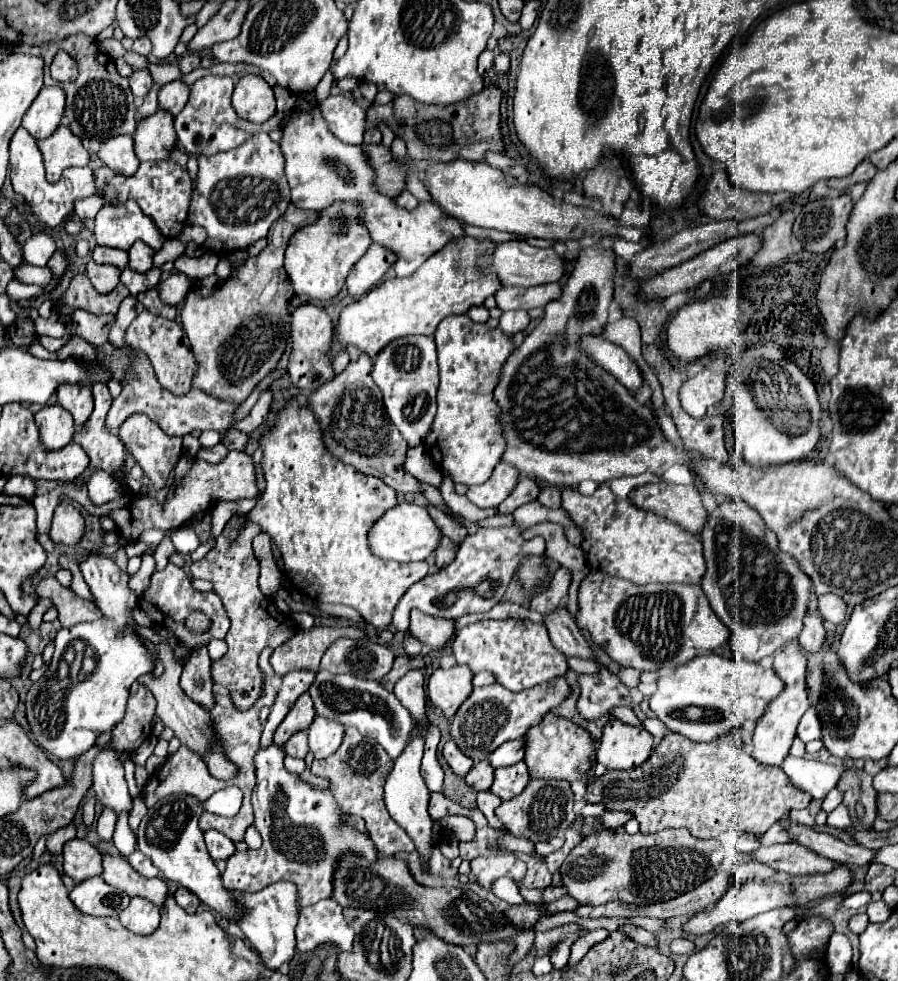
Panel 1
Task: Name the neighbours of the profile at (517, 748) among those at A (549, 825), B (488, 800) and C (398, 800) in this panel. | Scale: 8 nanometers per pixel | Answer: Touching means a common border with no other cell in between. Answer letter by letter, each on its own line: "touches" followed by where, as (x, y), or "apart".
A: apart
B: apart
C: apart

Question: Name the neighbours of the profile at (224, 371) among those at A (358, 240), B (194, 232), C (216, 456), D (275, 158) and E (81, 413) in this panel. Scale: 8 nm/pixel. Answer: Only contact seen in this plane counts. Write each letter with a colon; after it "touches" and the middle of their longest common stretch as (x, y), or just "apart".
A: touches (285, 251)
B: apart
C: apart
D: touches (276, 220)
E: apart

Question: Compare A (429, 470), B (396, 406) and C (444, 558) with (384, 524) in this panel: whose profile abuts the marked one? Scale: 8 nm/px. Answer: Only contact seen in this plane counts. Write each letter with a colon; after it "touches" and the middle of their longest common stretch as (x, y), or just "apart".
A: apart
B: apart
C: touches (439, 545)

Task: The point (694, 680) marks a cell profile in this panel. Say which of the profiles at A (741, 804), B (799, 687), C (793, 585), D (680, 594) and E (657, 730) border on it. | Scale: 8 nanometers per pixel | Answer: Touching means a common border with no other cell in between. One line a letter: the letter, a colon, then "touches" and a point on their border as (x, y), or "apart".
A: touches (702, 741)
B: touches (776, 696)
C: touches (745, 659)
D: touches (689, 660)
E: touches (661, 722)

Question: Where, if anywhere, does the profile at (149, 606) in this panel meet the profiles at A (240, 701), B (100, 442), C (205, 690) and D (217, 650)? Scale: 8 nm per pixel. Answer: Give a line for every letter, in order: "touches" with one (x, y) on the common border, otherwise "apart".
A: touches (225, 612)
B: apart
C: touches (198, 646)
D: touches (215, 638)

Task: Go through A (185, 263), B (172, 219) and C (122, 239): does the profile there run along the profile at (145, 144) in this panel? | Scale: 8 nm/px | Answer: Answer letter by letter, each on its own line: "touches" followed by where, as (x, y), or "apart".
A: apart
B: touches (155, 160)
C: apart

